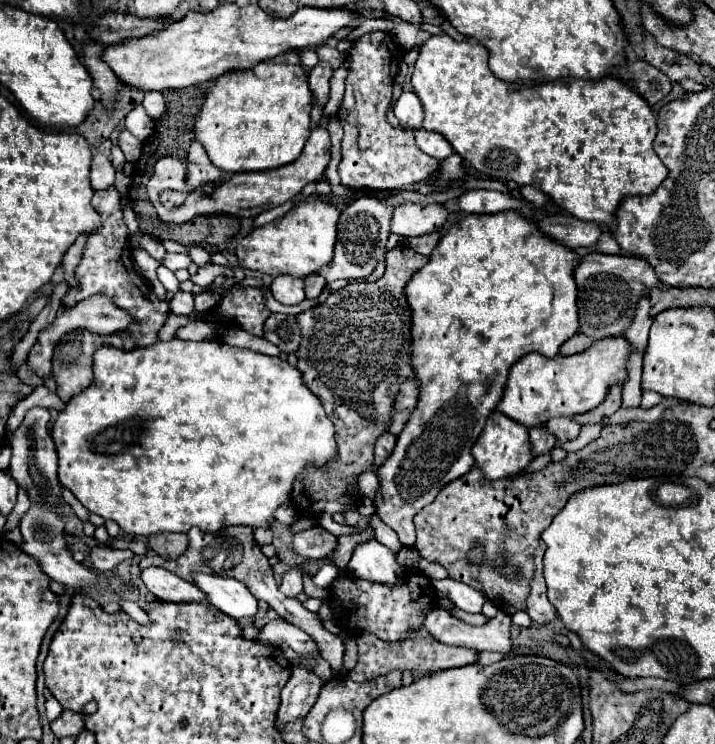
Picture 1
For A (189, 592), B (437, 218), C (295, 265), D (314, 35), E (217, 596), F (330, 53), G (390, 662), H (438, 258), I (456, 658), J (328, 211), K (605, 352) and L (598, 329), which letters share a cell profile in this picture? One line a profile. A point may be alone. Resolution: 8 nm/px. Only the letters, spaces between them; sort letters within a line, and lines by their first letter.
A
B
C J
D
E
F
G I
H
K
L

